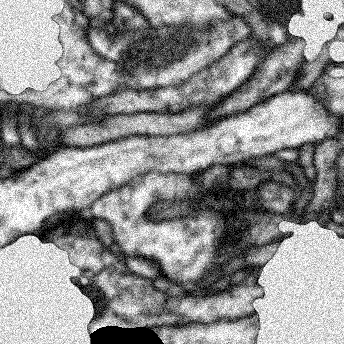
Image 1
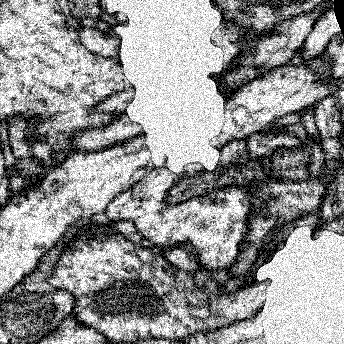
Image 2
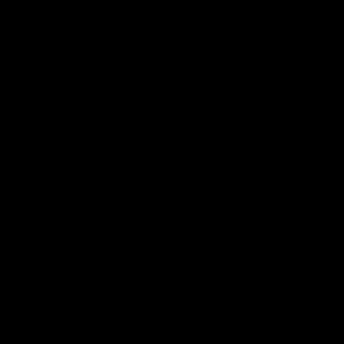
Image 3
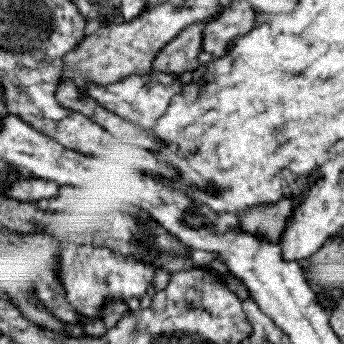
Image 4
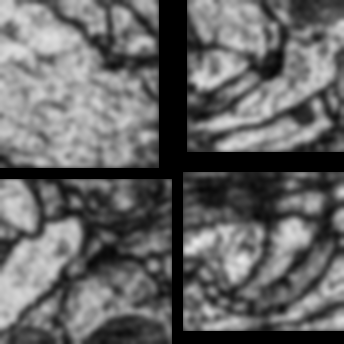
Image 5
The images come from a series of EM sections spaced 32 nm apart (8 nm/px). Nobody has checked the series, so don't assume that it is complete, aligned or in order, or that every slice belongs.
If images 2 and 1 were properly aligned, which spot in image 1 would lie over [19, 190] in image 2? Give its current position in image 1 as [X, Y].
[8, 175]

